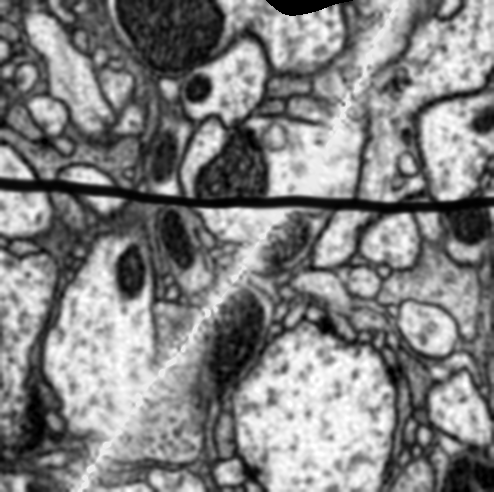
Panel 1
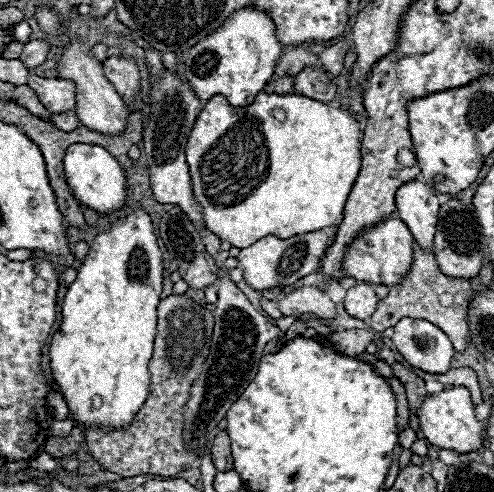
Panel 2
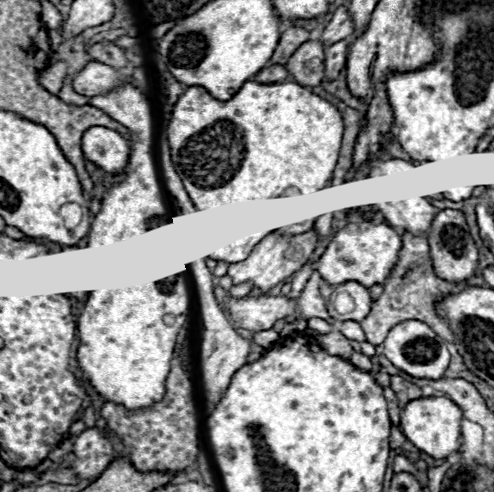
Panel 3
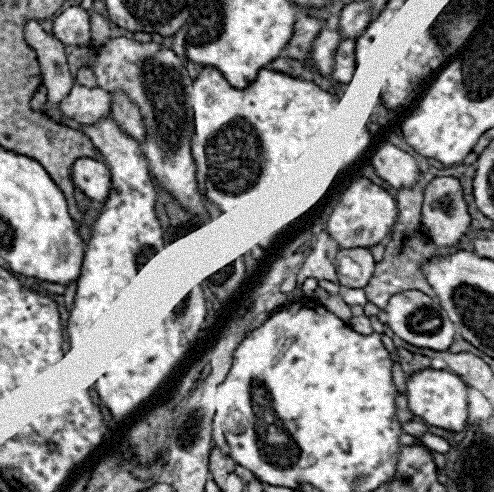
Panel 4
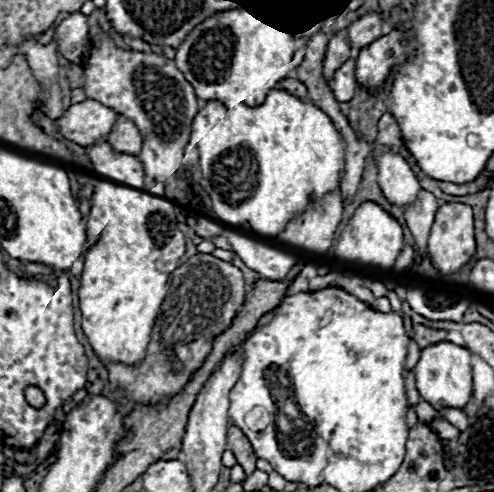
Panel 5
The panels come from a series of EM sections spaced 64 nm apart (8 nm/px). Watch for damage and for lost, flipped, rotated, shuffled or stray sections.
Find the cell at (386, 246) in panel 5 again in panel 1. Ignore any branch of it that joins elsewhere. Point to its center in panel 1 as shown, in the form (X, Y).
(394, 242)

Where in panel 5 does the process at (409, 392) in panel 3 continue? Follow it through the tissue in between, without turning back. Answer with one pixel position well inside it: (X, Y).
(424, 338)

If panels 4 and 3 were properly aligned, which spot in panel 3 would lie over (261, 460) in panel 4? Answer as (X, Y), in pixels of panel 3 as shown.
(255, 491)

